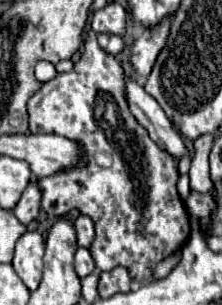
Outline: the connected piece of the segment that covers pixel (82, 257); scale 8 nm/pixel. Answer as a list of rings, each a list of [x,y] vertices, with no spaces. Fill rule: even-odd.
[[[79,248],[75,252],[75,272],[77,272],[79,278],[85,278],[85,276],[95,272],[95,262],[93,262],[87,248]]]

